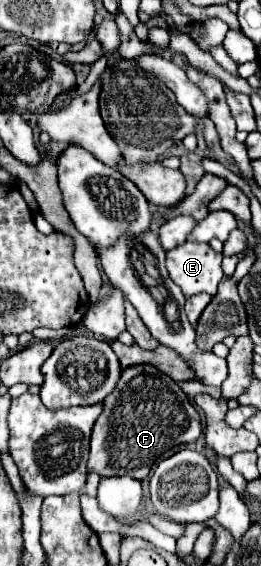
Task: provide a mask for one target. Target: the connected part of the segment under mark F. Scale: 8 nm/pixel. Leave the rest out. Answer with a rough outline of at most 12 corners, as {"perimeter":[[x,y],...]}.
{"perimeter":[[152,365],[122,371],[88,473],[142,481],[200,415]]}

